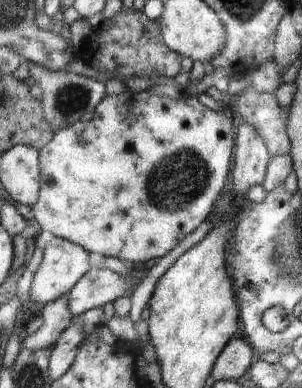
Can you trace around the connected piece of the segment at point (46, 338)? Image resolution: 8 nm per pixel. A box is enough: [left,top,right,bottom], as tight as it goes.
[21,294,73,351]

